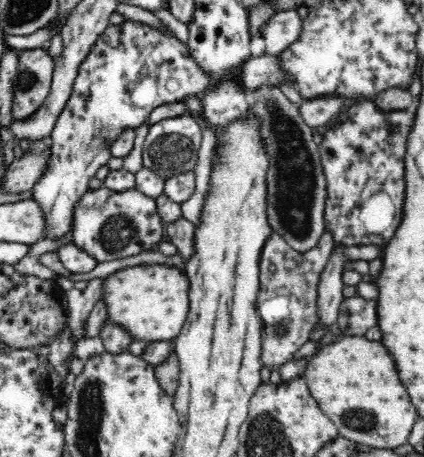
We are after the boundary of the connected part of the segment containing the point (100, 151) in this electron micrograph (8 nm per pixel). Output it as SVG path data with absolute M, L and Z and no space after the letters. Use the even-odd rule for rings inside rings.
M127 20L121 25L110 26L99 36L80 67L80 76L74 82L71 97L58 117L57 125L50 136L50 158L44 172L31 188L31 197L40 206L44 216L44 232L40 239L63 240L71 230L72 216L80 197L89 190L88 182L96 176L98 169L106 165L110 151L104 142L114 140L124 128L137 129L144 125L148 114L162 104L184 101L190 94L200 94L212 86L207 76L191 58L189 48L174 35L164 35L140 22Z

